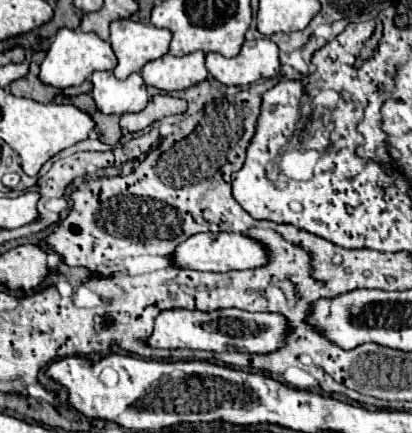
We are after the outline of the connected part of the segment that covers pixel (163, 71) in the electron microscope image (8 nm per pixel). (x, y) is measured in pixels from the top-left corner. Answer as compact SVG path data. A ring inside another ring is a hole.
M194 51L184 57L172 57L170 53L150 61L142 67L144 83L160 91L182 91L192 85L202 83L208 77L204 67L204 53Z

